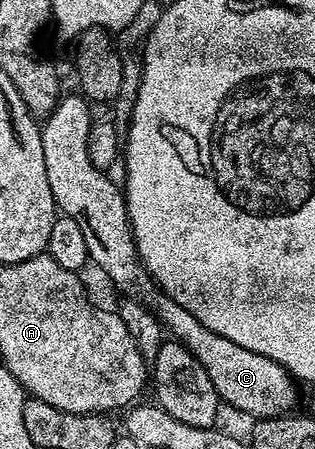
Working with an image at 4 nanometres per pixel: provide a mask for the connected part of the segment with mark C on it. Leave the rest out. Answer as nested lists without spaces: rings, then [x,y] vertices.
[[[62,94],[61,98],[57,100],[57,107],[44,120],[41,140],[43,141],[43,157],[47,165],[47,185],[51,185],[51,193],[57,202],[60,214],[67,218],[73,218],[82,229],[92,265],[94,263],[122,291],[122,296],[132,297],[147,308],[161,323],[162,328],[197,358],[199,365],[203,365],[203,369],[207,369],[207,377],[211,377],[211,385],[215,385],[215,393],[222,404],[230,403],[235,410],[250,415],[250,420],[253,421],[274,419],[280,415],[290,414],[296,408],[293,406],[297,403],[298,384],[285,367],[271,361],[271,357],[251,353],[247,349],[243,349],[243,345],[235,345],[235,341],[227,341],[227,337],[219,337],[219,333],[207,329],[207,325],[203,325],[198,319],[191,317],[191,313],[187,313],[187,309],[183,309],[183,305],[179,305],[170,295],[165,294],[153,282],[152,275],[141,264],[141,258],[137,252],[137,242],[129,224],[129,210],[125,204],[122,188],[112,184],[108,180],[106,172],[91,165],[91,157],[89,156],[91,118],[89,119],[88,106],[90,107],[90,104],[80,94]]]

